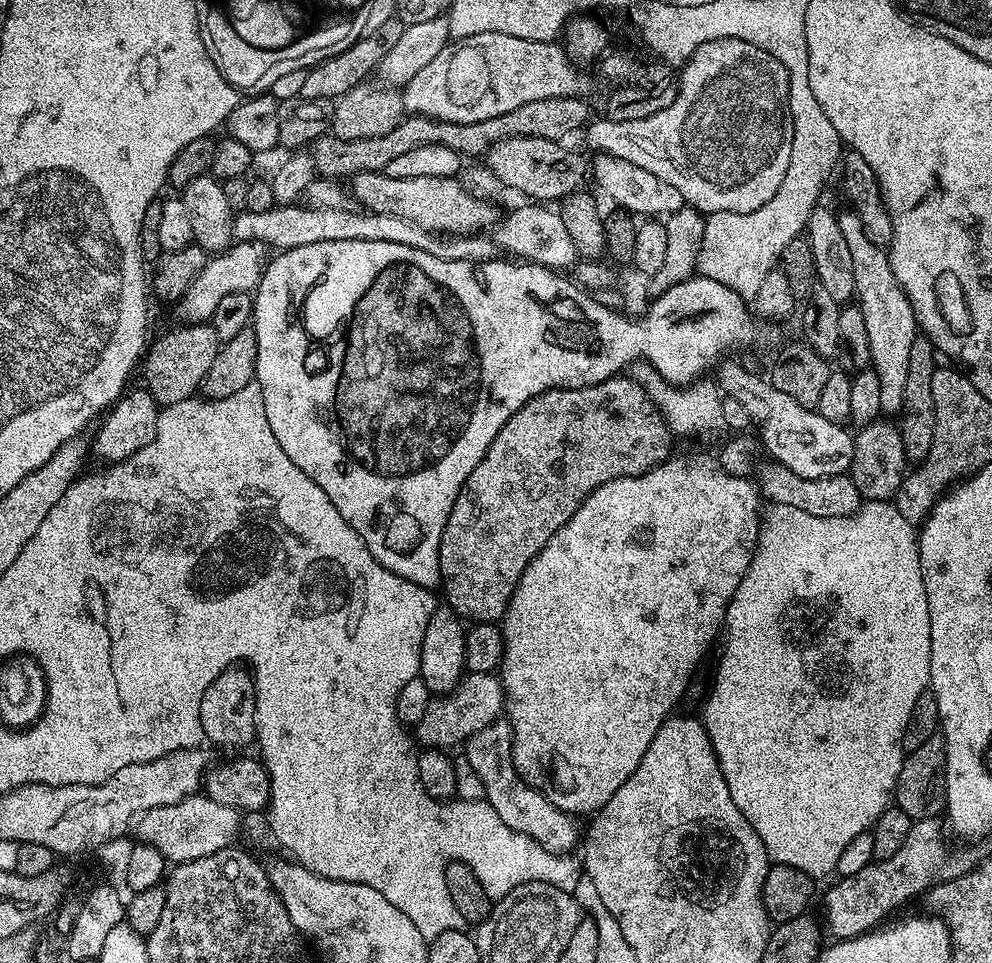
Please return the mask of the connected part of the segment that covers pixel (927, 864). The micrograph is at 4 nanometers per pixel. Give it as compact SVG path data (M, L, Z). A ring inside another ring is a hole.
M929 818L917 820L910 826L910 834L906 834L906 842L891 858L876 860L868 864L858 874L837 879L836 885L824 896L824 920L828 923L828 932L836 940L852 940L855 936L860 936L864 932L870 932L877 927L899 904L904 904L914 896L927 893L928 889L935 884L946 880L952 880L955 876L961 876L964 872L972 871L974 860L968 856L955 856L948 852L944 845L944 836L940 833L939 819Z

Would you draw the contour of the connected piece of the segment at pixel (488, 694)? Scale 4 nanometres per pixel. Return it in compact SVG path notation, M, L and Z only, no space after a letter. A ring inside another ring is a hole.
M468 672L448 695L441 695L429 703L426 714L414 726L414 736L428 750L448 750L451 744L463 745L478 730L486 730L501 719L504 711L504 685L499 675L491 672ZM420 739L420 740L419 740Z

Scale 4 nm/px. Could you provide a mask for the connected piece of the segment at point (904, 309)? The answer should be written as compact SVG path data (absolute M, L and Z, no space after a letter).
M847 210L841 211L838 215L838 226L842 226L842 235L850 249L850 259L854 270L854 282L856 283L856 296L862 310L862 318L866 321L866 331L870 337L870 367L878 374L878 386L880 387L882 406L881 413L899 414L902 410L902 397L906 391L906 373L910 366L910 346L914 346L918 335L916 315L910 306L910 298L902 290L898 278L894 278L894 270L888 261L888 253L883 247L879 248L871 240L869 229L865 228L858 212Z

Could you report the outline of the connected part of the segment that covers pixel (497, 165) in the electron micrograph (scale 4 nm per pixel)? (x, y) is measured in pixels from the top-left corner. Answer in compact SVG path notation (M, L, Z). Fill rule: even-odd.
M511 136L500 140L486 153L486 166L499 180L504 183L505 189L521 192L524 198L532 202L552 202L548 200L563 201L571 192L581 191L585 187L584 179L590 176L590 164L583 160L576 152L567 148L567 143L546 138L534 138L533 136Z

